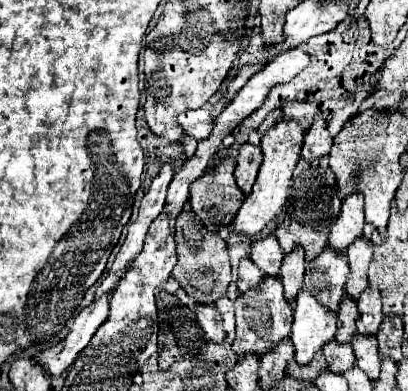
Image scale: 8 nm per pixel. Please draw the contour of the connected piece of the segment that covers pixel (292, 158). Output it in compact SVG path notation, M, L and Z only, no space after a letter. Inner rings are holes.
M279 121L273 129L269 129L261 137L261 151L263 151L263 163L257 173L257 181L253 185L253 191L245 197L241 209L237 211L233 223L229 225L229 231L235 235L243 235L253 239L267 223L275 221L285 205L287 199L287 189L291 181L291 173L299 161L301 155L301 145L303 145L303 129L295 121Z

